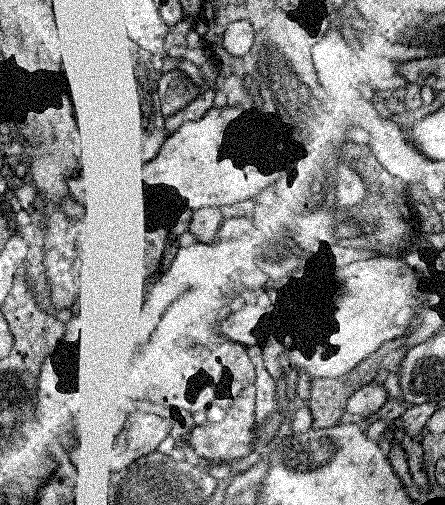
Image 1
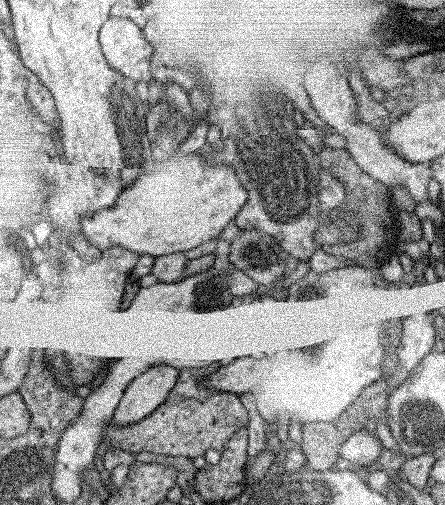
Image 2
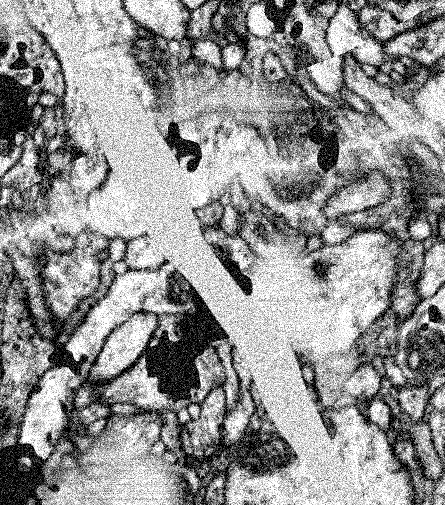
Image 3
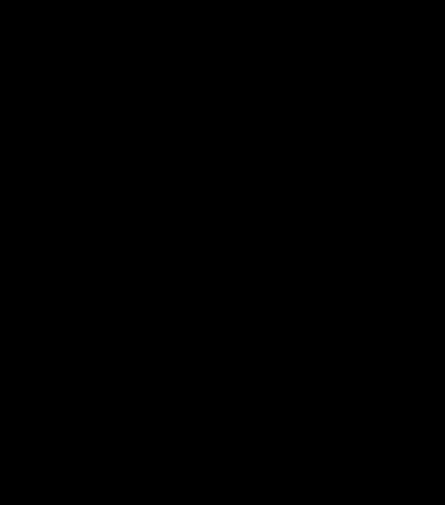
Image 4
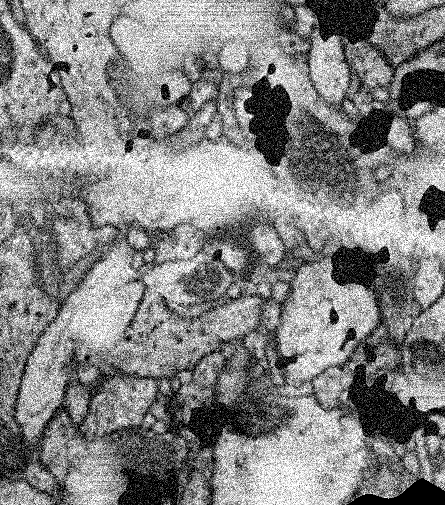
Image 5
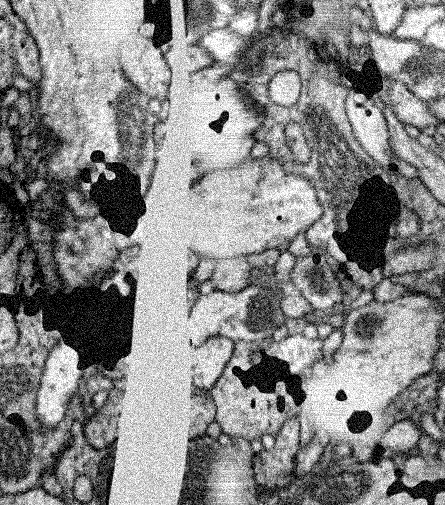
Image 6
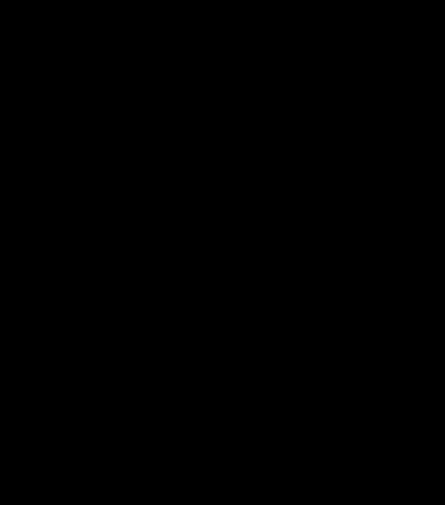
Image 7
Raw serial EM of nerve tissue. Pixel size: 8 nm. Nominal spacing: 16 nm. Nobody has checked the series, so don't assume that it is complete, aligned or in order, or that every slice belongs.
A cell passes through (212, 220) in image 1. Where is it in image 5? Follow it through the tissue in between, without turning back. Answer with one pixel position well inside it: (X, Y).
(186, 242)

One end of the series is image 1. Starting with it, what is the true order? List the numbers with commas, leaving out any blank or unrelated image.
1, 2, 6, 3, 5

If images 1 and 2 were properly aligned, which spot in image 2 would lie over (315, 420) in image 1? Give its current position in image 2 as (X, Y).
(307, 461)

